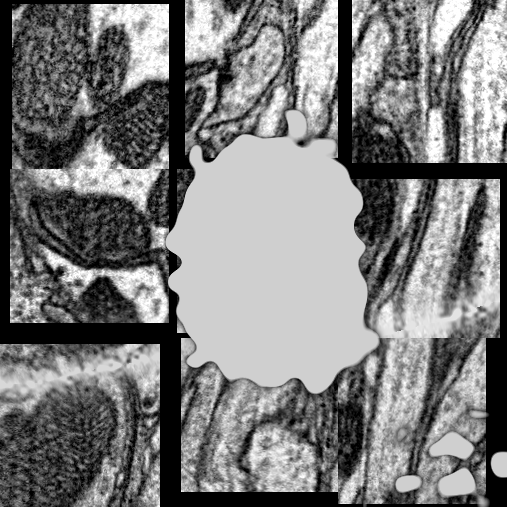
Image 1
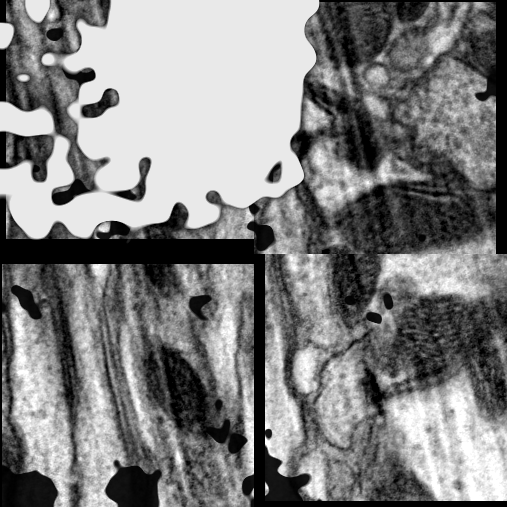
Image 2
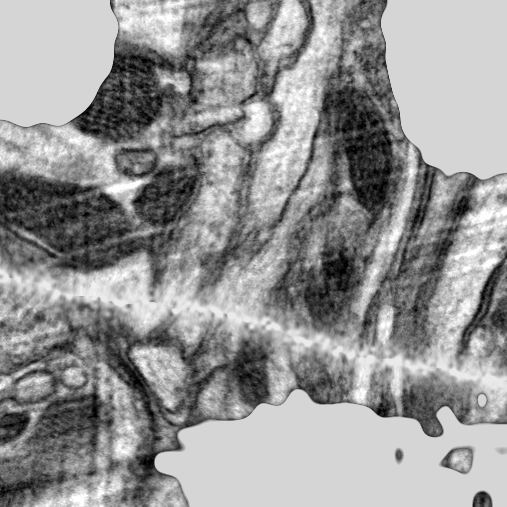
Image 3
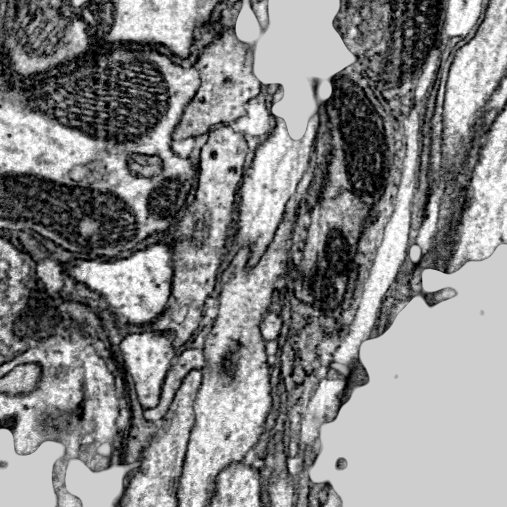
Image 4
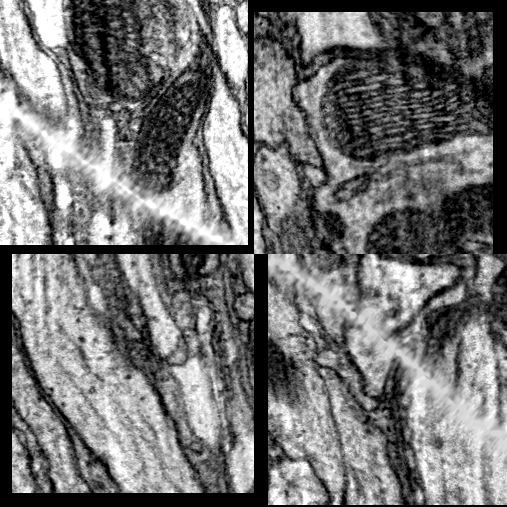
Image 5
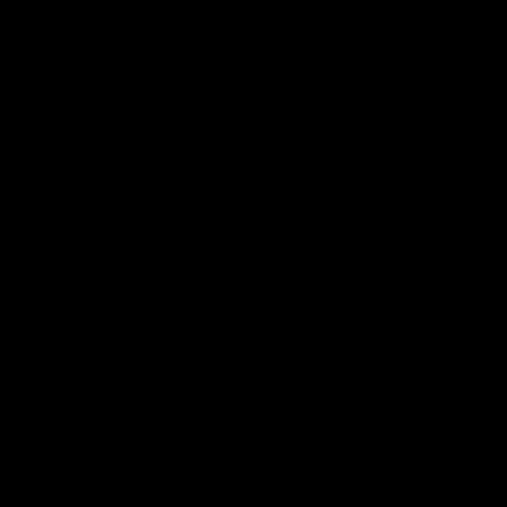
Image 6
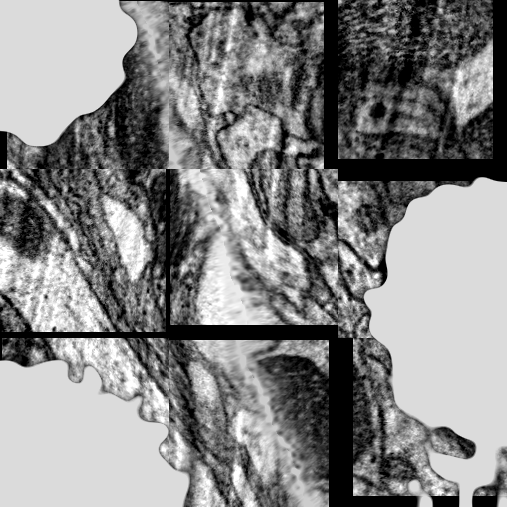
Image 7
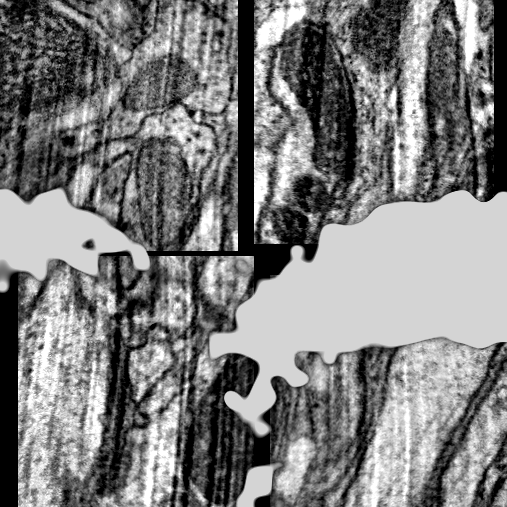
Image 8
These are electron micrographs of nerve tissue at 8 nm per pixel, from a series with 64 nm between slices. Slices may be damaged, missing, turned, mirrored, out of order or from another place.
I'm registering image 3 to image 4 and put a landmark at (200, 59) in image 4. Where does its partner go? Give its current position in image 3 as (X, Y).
(190, 60)

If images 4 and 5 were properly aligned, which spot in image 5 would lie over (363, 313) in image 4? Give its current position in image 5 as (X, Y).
(146, 293)

